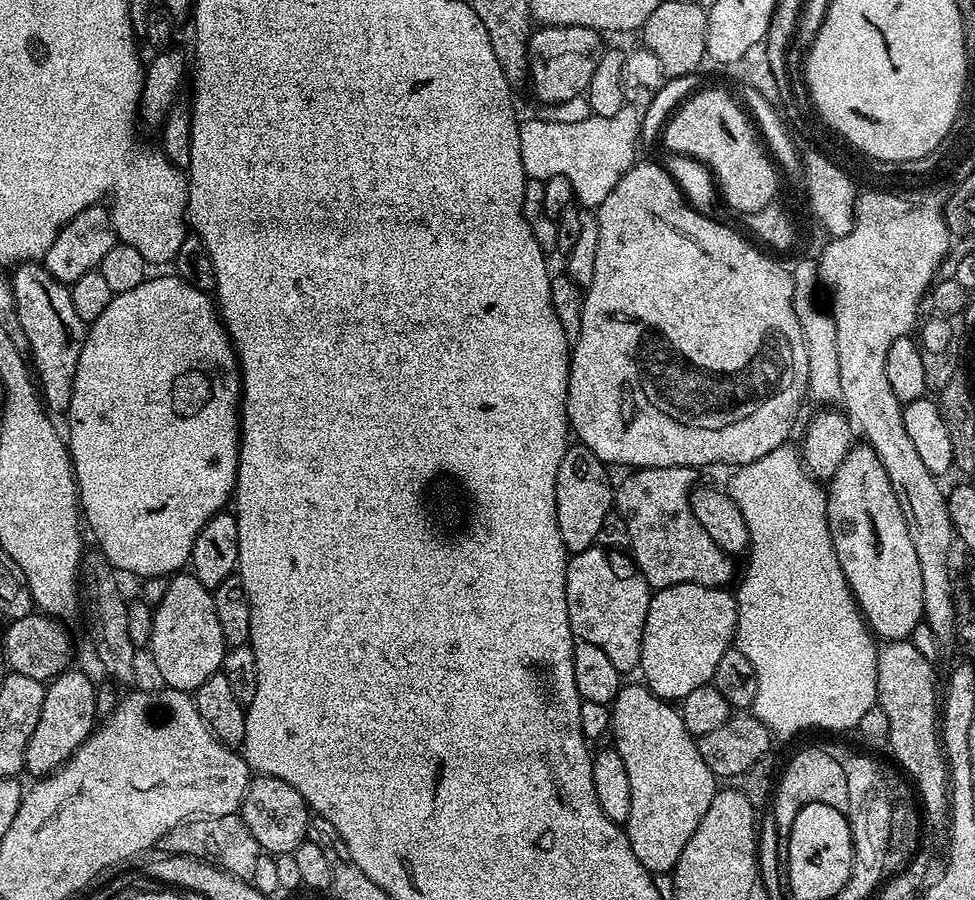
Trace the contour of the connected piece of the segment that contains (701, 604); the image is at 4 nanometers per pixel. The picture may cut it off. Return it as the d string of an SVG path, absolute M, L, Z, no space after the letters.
M675 584L669 588L658 588L652 592L652 601L648 607L646 614L646 626L642 634L642 654L640 655L639 675L642 677L643 683L648 687L655 696L661 696L663 700L669 702L679 702L686 698L686 694L691 694L693 690L698 690L698 686L703 684L711 684L714 678L714 669L717 668L722 654L726 654L728 648L733 647L736 639L736 598L727 587L711 588L710 586L698 586L697 584Z

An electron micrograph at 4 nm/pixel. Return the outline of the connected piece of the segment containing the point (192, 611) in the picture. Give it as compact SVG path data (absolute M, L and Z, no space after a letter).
M191 571L173 575L166 586L162 602L154 606L153 636L150 643L156 672L165 680L169 689L195 693L206 678L221 671L226 645L222 638L222 626L218 626L218 614L214 611L212 589L202 586Z

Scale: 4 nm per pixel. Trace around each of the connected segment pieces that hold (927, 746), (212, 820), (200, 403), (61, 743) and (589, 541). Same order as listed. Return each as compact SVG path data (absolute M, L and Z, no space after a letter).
M911 639L890 640L879 645L876 654L876 704L884 711L886 719L890 721L888 748L893 758L897 760L895 763L910 777L922 801L923 811L928 811L930 819L942 819L943 821L949 815L949 771L944 750L941 747L942 696L938 688L936 692L936 672L932 669L931 662L924 657L923 650L912 643Z
M236 814L186 820L177 831L166 833L160 840L158 848L164 854L173 852L193 856L199 860L208 860L219 866L223 872L233 872L235 876L240 876L244 880L252 879L254 866L262 855L254 834L250 834L246 822L242 822Z
M175 274L169 276L156 276L146 278L138 286L134 286L134 290L126 290L113 295L110 306L106 306L106 310L102 310L102 314L87 329L84 345L82 346L82 354L78 358L78 370L74 374L74 390L70 394L70 406L66 413L68 419L68 432L66 428L66 443L68 452L72 455L72 468L76 472L76 490L80 494L80 507L82 509L83 519L92 527L92 532L96 535L99 551L103 552L105 558L111 562L112 567L121 573L129 572L132 576L140 576L139 578L147 578L150 576L166 576L171 577L173 574L179 573L191 561L192 547L196 541L196 535L202 530L202 526L206 526L206 522L210 522L210 518L214 518L219 512L225 511L224 504L233 499L234 489L236 486L236 471L238 470L238 462L240 461L240 425L238 423L238 401L242 396L242 385L240 383L240 370L236 359L236 351L232 348L232 340L228 336L227 330L224 329L224 322L220 318L217 305L214 303L213 297L207 292L198 290L194 286L190 286L190 282L180 279Z
M65 670L56 677L55 680L51 681L44 689L44 701L42 702L42 714L38 714L38 726L34 726L34 734L30 734L30 742L26 746L26 762L24 767L26 769L27 775L32 775L32 778L43 778L49 776L51 772L56 771L57 768L62 767L72 755L82 746L82 742L86 742L86 738L90 733L92 733L93 728L96 727L98 721L95 716L95 698L96 698L96 689L97 681L92 681L90 677L87 676L84 672L72 672L73 670Z
M576 442L562 454L562 463L558 466L556 479L556 513L558 514L558 530L562 534L562 542L569 553L575 554L593 547L598 538L598 530L602 530L602 521L606 514L614 508L614 484L608 481L609 469L604 461L599 460L585 444Z

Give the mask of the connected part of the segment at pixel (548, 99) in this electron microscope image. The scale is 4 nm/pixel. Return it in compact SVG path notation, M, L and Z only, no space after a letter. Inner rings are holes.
M540 26L533 31L528 39L528 78L527 83L532 84L532 92L541 100L541 105L565 104L567 100L573 100L584 96L590 86L590 78L598 67L598 62L606 50L601 33L586 26Z

